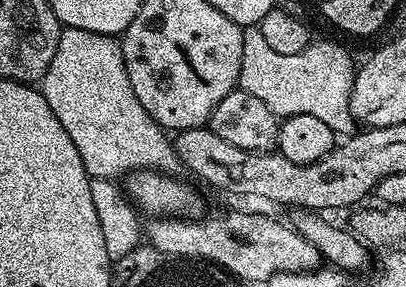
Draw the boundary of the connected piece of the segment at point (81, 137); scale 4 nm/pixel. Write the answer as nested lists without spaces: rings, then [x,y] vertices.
[[[64,28],[60,33],[58,50],[54,52],[54,62],[50,62],[44,75],[42,91],[50,110],[58,114],[58,122],[66,126],[66,134],[70,134],[74,147],[78,149],[78,158],[82,158],[82,166],[86,166],[89,177],[110,180],[145,170],[172,174],[176,172],[175,168],[181,167],[173,141],[164,137],[167,136],[165,129],[148,113],[146,106],[138,102],[130,86],[130,74],[126,74],[124,65],[124,46],[117,37],[94,34],[90,30]]]

